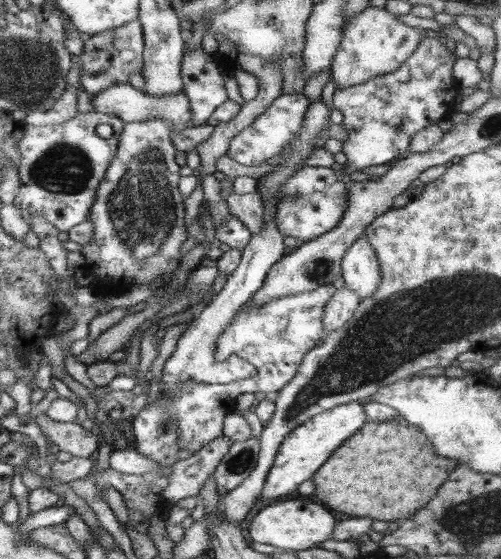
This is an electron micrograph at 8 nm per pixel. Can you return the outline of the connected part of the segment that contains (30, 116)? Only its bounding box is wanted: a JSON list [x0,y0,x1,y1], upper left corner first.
[19,87,79,126]

